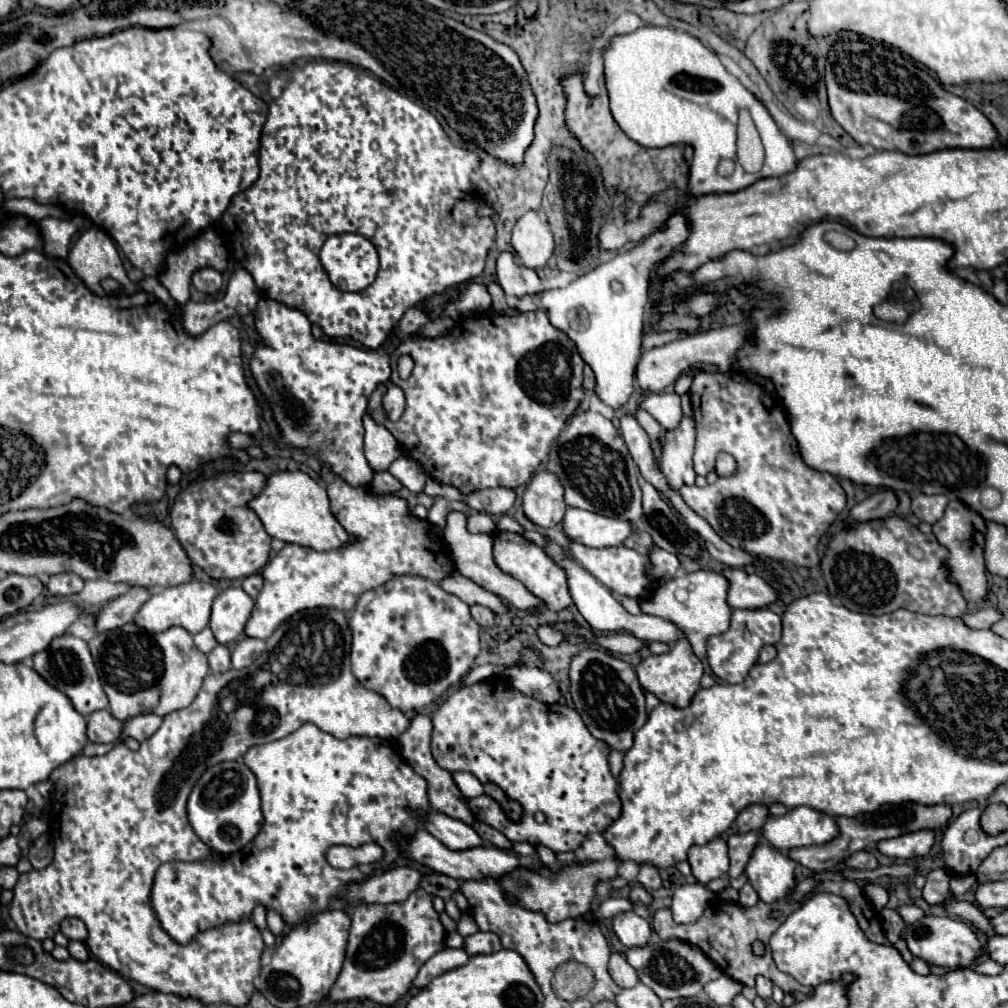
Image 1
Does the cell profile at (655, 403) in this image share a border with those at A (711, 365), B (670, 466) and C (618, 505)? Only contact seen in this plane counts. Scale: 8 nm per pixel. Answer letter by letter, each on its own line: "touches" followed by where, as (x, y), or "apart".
A: touches (656, 392)
B: touches (677, 426)
C: apart

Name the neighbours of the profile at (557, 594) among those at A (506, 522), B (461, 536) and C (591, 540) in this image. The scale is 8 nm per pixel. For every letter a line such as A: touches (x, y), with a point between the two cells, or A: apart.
A: touches (510, 532)
B: touches (513, 576)
C: apart

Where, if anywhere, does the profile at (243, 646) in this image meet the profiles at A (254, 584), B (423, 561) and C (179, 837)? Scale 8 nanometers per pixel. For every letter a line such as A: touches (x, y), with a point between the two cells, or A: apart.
A: apart
B: touches (253, 637)
C: touches (255, 658)

